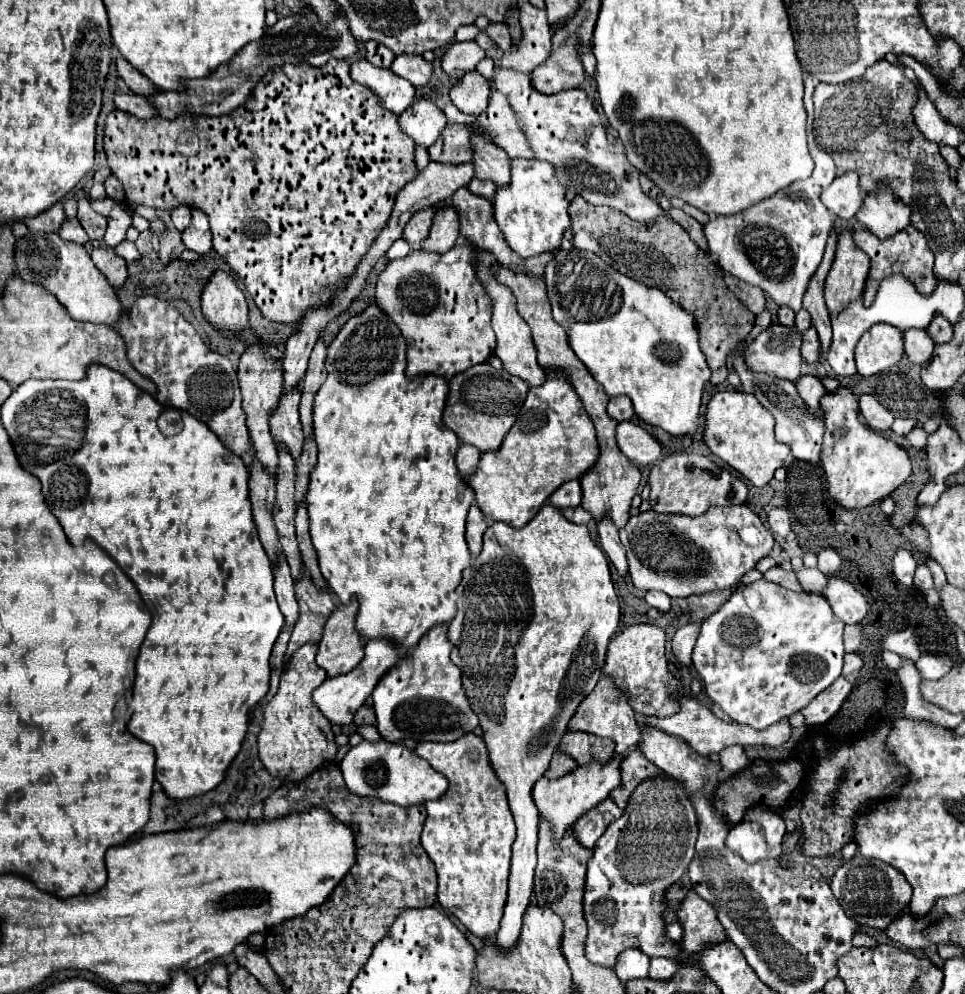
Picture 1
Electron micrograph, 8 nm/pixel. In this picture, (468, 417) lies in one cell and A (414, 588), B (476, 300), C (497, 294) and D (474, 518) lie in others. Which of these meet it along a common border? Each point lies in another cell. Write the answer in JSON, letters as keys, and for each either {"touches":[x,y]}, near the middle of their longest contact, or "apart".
{"A":{"touches":[443,412]},"B":{"touches":[467,369]},"C":{"touches":[517,376]},"D":"apart"}

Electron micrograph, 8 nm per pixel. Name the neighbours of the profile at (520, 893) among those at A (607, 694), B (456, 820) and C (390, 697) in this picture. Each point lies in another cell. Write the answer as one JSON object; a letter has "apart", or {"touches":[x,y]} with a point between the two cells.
{"A":{"touches":[583,699]},"B":{"touches":[515,827]},"C":{"touches":[461,676]}}

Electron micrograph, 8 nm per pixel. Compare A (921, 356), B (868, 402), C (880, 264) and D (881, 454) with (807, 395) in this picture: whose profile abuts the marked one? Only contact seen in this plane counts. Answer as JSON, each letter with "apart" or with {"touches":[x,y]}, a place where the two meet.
{"A":"apart","B":"apart","C":"apart","D":{"touches":[820,403]}}

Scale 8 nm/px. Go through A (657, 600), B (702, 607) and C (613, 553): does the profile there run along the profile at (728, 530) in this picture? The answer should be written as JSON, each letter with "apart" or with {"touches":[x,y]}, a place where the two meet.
{"A":{"touches":[661,591]},"B":{"touches":[709,591]},"C":{"touches":[624,550]}}

